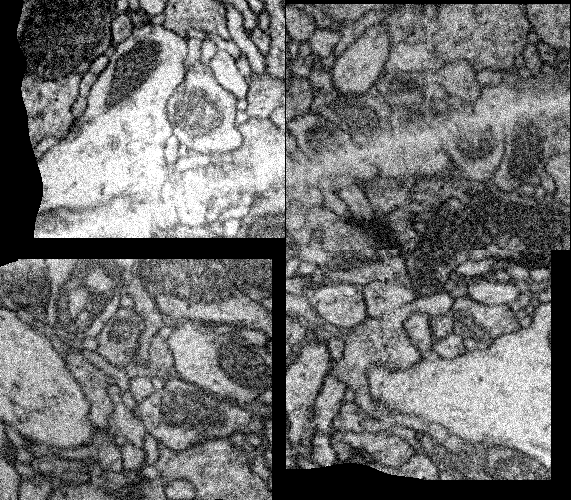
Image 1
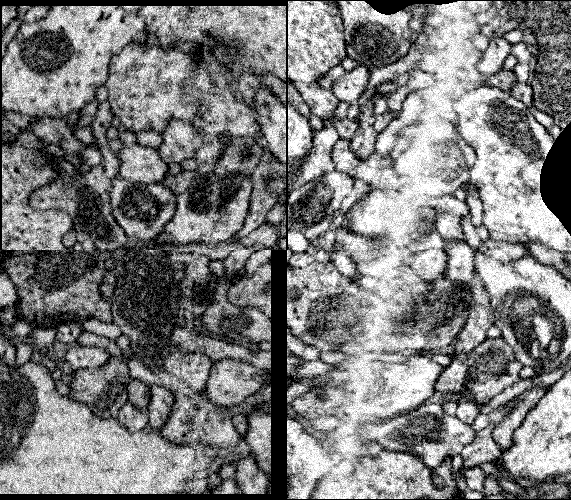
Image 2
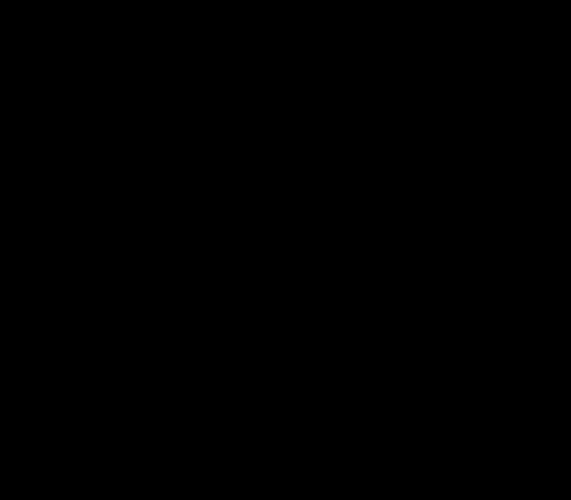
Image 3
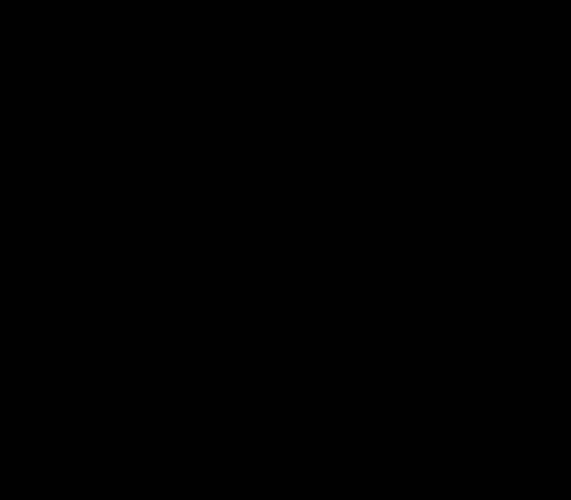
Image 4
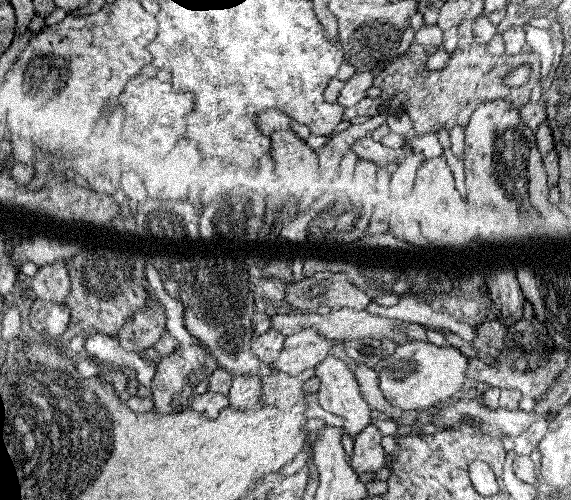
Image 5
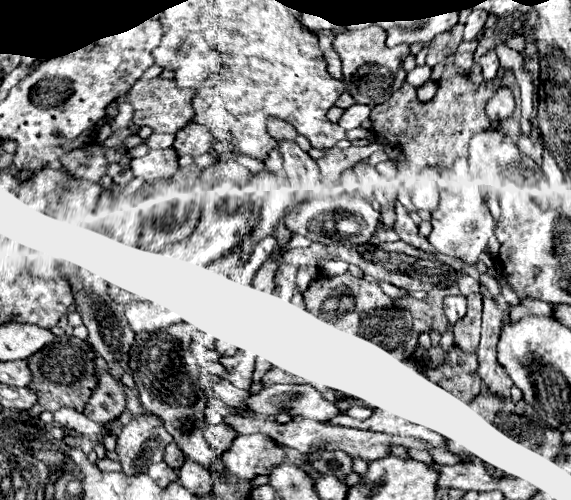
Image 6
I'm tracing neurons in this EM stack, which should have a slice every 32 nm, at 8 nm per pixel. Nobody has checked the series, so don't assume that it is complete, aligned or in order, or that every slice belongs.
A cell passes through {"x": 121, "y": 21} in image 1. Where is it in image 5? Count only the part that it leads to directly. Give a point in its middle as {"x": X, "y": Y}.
{"x": 534, "y": 114}

